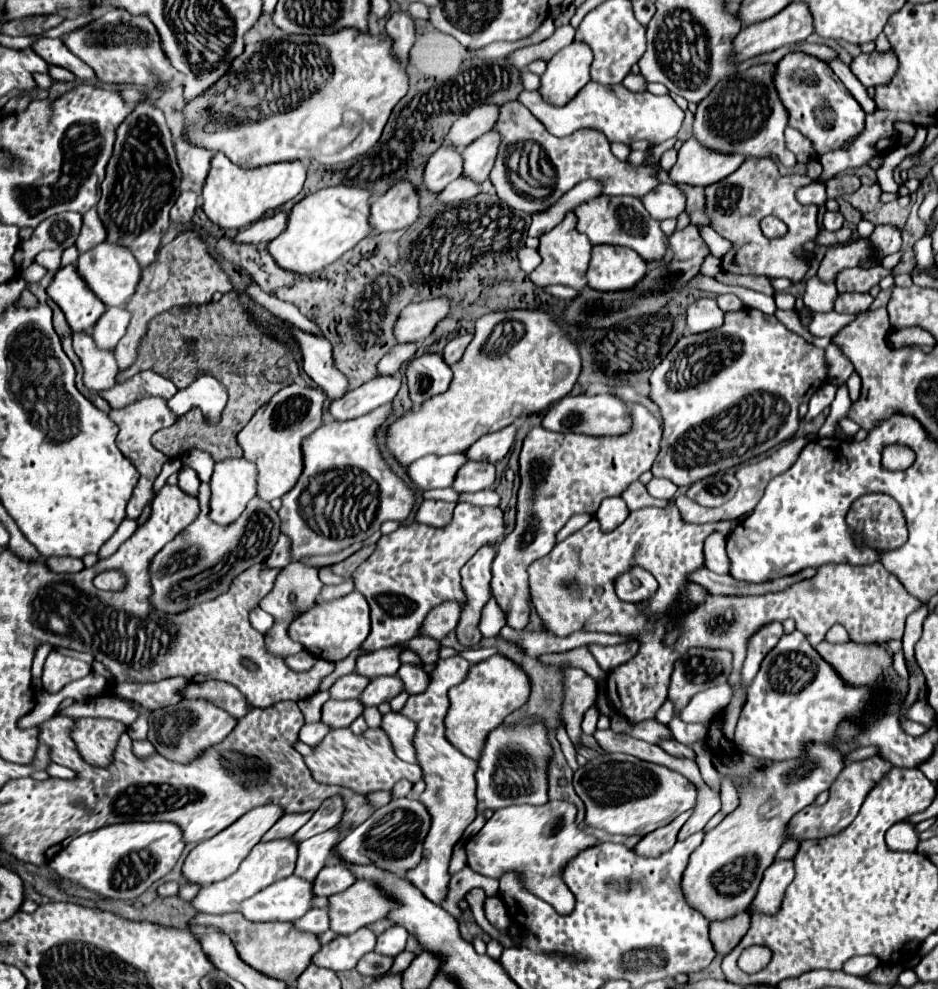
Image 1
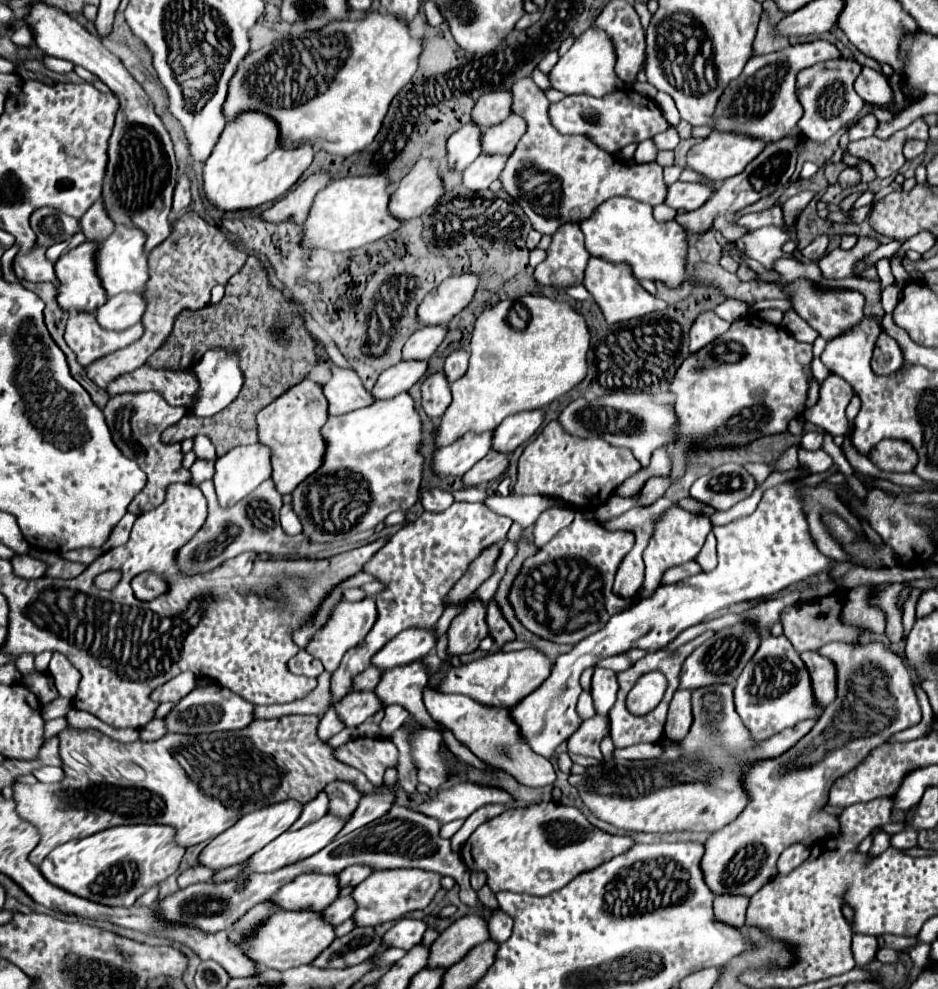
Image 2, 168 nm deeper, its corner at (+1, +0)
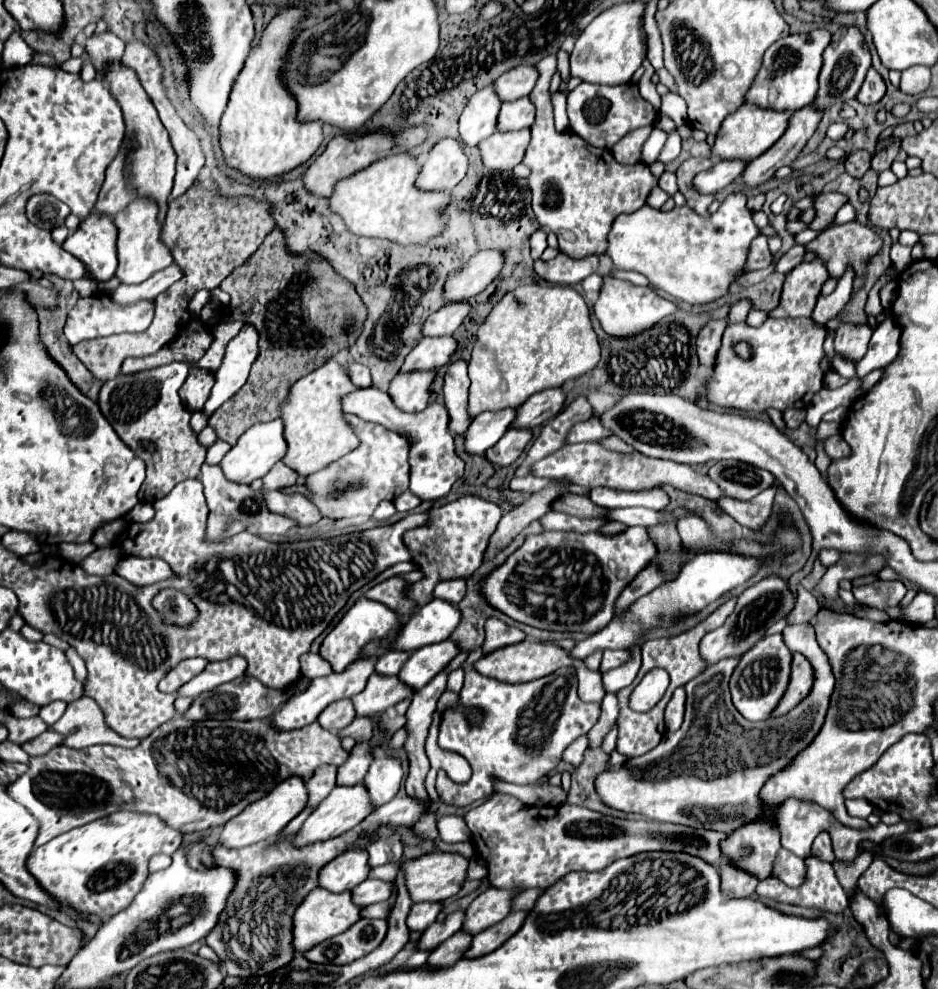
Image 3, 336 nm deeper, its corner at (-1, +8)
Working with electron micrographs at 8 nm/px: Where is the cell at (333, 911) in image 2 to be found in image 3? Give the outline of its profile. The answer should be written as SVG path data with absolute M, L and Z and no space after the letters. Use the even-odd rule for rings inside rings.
M364 880L352 888L352 902L356 902L358 906L384 902L384 900L388 900L390 892L392 892L392 882Z

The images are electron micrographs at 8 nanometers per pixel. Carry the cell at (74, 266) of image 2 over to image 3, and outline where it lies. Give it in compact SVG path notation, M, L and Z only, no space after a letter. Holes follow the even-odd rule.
M92 212L80 222L78 230L66 238L62 248L78 258L96 282L106 282L116 272L116 226L108 216Z

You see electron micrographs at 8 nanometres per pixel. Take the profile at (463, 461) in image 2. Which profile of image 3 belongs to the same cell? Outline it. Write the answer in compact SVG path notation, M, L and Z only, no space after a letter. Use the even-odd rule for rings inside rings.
M514 410L478 414L464 434L464 450L472 456L482 456L490 446L494 446L504 436L512 418Z

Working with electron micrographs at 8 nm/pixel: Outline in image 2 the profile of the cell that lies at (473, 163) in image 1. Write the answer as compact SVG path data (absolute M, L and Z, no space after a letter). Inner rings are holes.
M510 114L504 122L490 126L482 136L482 152L486 154L512 154L514 146L526 132L526 120Z

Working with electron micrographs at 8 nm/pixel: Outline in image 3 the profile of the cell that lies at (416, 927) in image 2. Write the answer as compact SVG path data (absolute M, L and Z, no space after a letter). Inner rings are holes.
M420 902L420 904L412 904L410 914L408 914L408 928L412 932L422 932L426 930L438 916L438 912L442 910L440 904L436 902Z

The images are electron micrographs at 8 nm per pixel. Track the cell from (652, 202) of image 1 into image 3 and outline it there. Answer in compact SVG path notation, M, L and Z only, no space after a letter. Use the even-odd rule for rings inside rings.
M722 160L714 164L712 168L700 172L692 180L692 188L698 194L718 194L722 188L726 188L730 182L734 182L744 172L746 162L738 160Z

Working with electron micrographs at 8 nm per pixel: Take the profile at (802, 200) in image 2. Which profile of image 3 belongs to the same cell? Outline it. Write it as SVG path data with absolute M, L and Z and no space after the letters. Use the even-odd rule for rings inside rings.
M730 194L708 220L688 206L664 212L644 204L640 210L620 214L612 222L606 256L612 258L618 270L644 274L652 288L688 304L708 304L724 296L736 274L744 270L750 244L756 236L760 236L760 228L752 222L744 194Z

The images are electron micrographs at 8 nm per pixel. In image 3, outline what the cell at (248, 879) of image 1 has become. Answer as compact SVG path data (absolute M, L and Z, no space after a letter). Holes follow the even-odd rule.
M360 782L356 786L336 786L332 790L332 794L308 816L308 820L304 822L300 832L294 836L292 846L302 848L302 846L308 846L308 844L314 844L314 842L338 838L338 836L346 834L348 830L352 830L354 826L358 826L370 812L372 812L372 804L370 804L368 792L364 788L364 782Z

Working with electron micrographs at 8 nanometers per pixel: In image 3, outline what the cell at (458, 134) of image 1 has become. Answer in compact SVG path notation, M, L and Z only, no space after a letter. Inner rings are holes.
M520 66L516 70L510 70L496 78L492 82L500 102L514 102L518 98L524 98L532 92L536 84L536 68L534 66Z

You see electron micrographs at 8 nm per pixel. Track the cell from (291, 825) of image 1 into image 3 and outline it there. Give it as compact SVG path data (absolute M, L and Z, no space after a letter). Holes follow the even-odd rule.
M320 766L316 774L306 782L308 788L308 804L306 808L316 808L336 786L336 768L334 766Z

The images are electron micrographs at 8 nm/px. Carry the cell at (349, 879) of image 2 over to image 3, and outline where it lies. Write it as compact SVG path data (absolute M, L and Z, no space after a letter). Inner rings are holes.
M380 838L366 850L368 850L368 866L370 868L382 866L388 862L400 862L402 852L404 852L404 848L400 846L400 842L396 842L396 838Z

